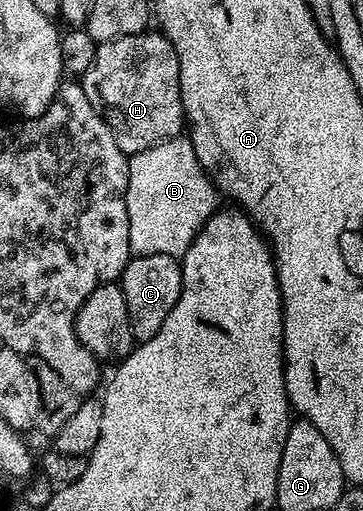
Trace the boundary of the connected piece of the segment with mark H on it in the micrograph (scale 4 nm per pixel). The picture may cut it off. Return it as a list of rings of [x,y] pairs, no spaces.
[[[162,33],[155,34],[127,35],[112,43],[99,44],[90,69],[86,69],[86,73],[82,76],[86,97],[90,100],[98,100],[107,118],[108,126],[111,127],[118,141],[118,149],[122,149],[129,157],[167,139],[177,138],[186,127],[184,118],[186,99],[180,85],[178,53],[174,53],[174,45],[170,45],[170,41]]]

